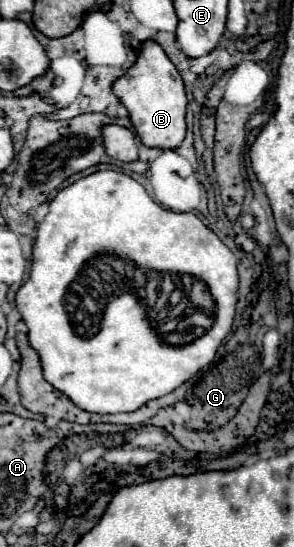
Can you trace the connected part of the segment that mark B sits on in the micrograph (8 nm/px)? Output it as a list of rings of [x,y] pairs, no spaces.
[[[143,41],[139,45],[139,55],[135,63],[115,79],[113,93],[129,111],[129,119],[133,123],[135,133],[147,147],[159,149],[175,149],[185,139],[185,111],[187,111],[187,97],[183,89],[183,79],[177,73],[175,65],[169,61],[165,51],[155,41]]]

